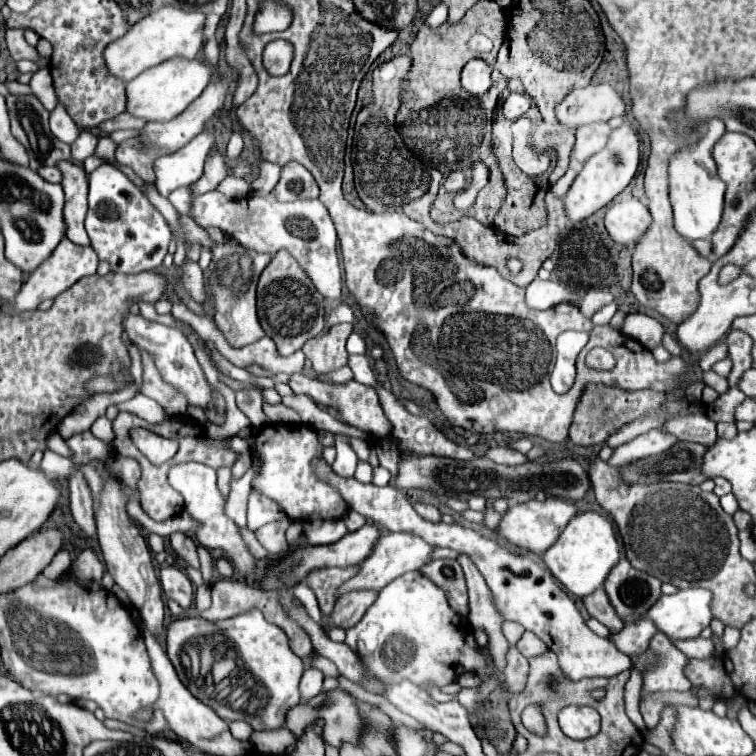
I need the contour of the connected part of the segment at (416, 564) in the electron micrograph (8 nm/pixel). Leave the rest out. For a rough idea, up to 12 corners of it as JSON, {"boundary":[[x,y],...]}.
{"boundary":[[409,533],[381,535],[337,597],[379,591],[417,571],[433,545]]}

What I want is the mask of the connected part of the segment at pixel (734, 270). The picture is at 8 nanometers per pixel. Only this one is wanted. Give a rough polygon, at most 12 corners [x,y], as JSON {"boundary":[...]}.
{"boundary":[[725,265],[719,273],[721,285],[731,283],[739,277],[741,267]]}

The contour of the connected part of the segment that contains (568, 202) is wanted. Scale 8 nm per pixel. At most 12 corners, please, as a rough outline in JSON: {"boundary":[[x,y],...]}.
{"boundary":[[629,123],[611,133],[563,199],[577,223],[605,207],[639,167]]}

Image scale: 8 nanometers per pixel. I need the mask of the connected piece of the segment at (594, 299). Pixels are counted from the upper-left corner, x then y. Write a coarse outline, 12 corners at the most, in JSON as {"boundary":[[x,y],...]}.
{"boundary":[[589,289],[581,301],[581,313],[593,317],[611,303],[607,291]]}

